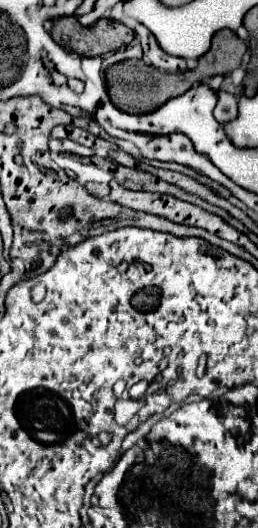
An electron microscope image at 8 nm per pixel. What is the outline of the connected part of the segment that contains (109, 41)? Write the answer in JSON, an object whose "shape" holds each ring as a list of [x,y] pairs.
{"shape":[[[60,17],[52,25],[52,39],[82,57],[102,57],[118,51],[134,39],[132,29],[122,23],[100,19],[92,27],[82,27],[76,17]]]}

